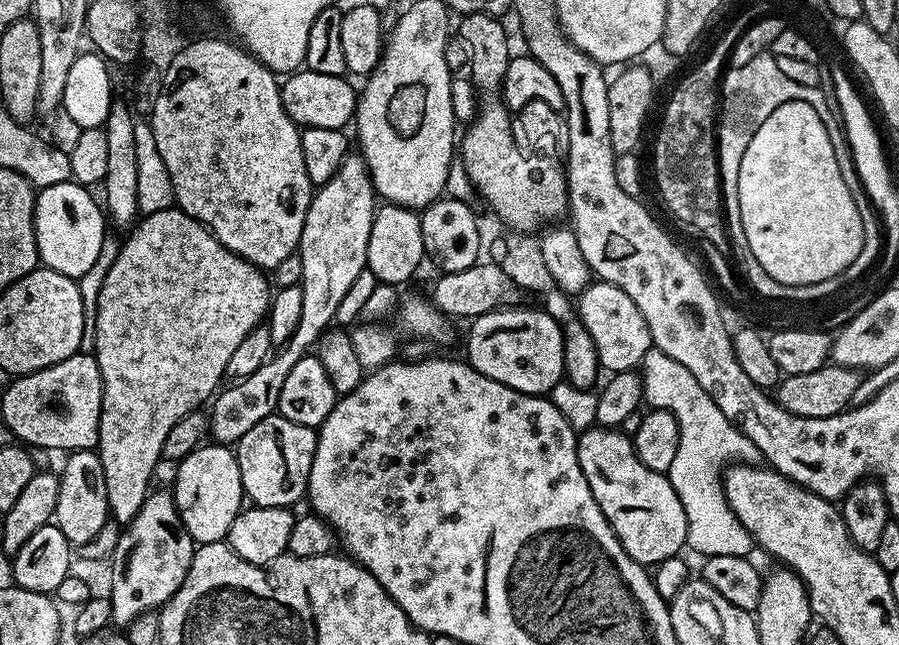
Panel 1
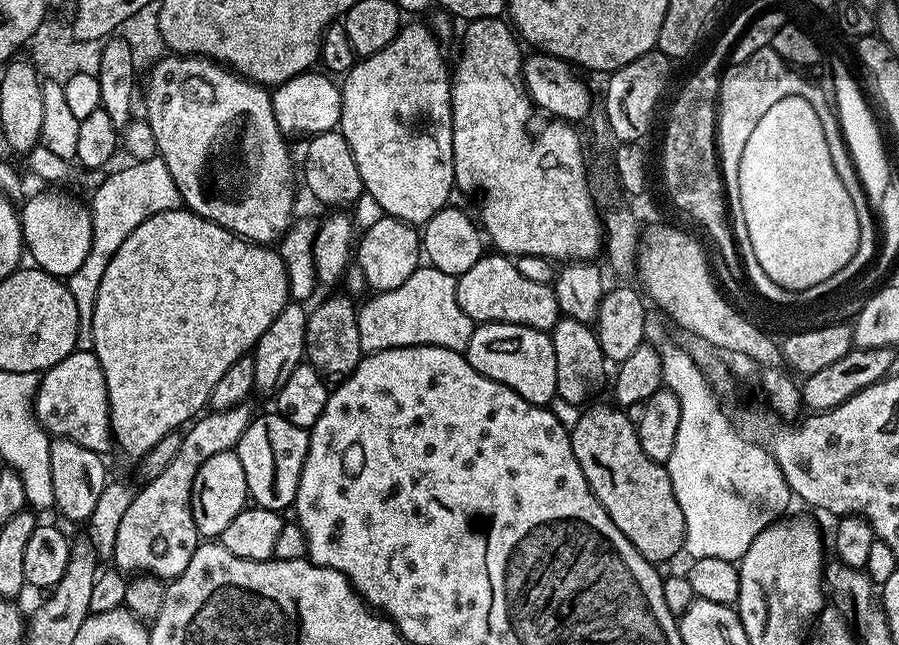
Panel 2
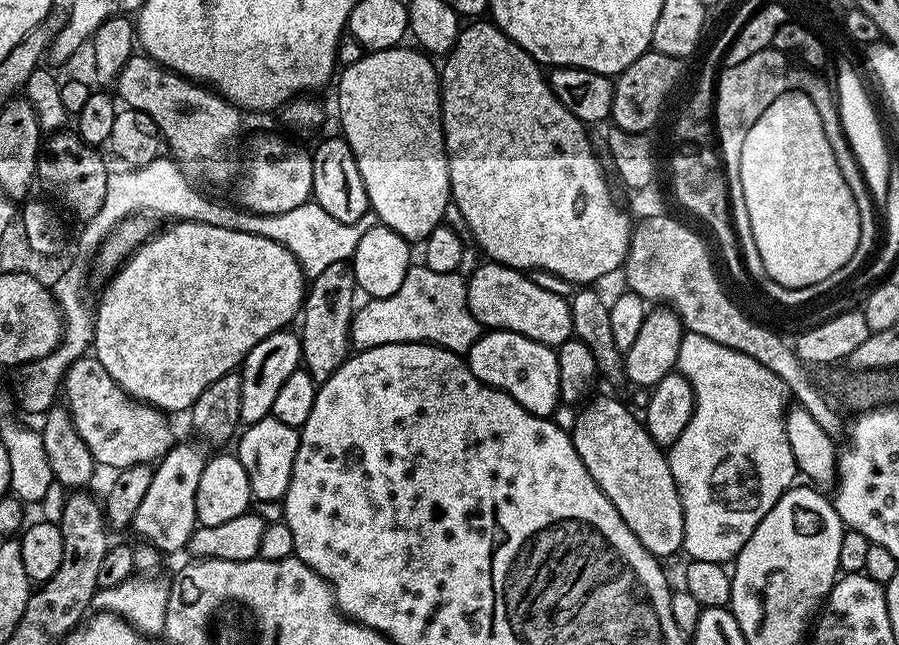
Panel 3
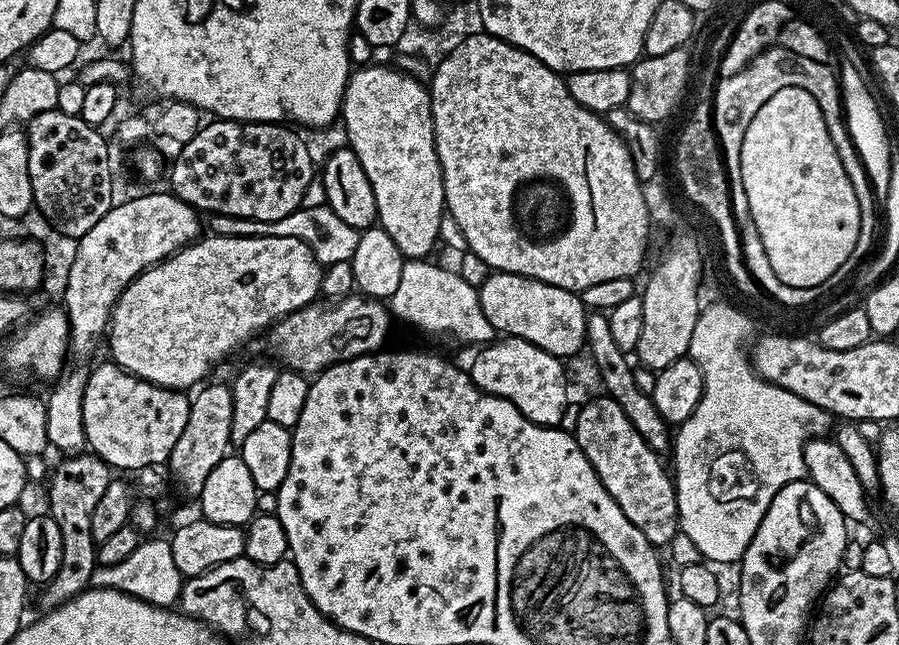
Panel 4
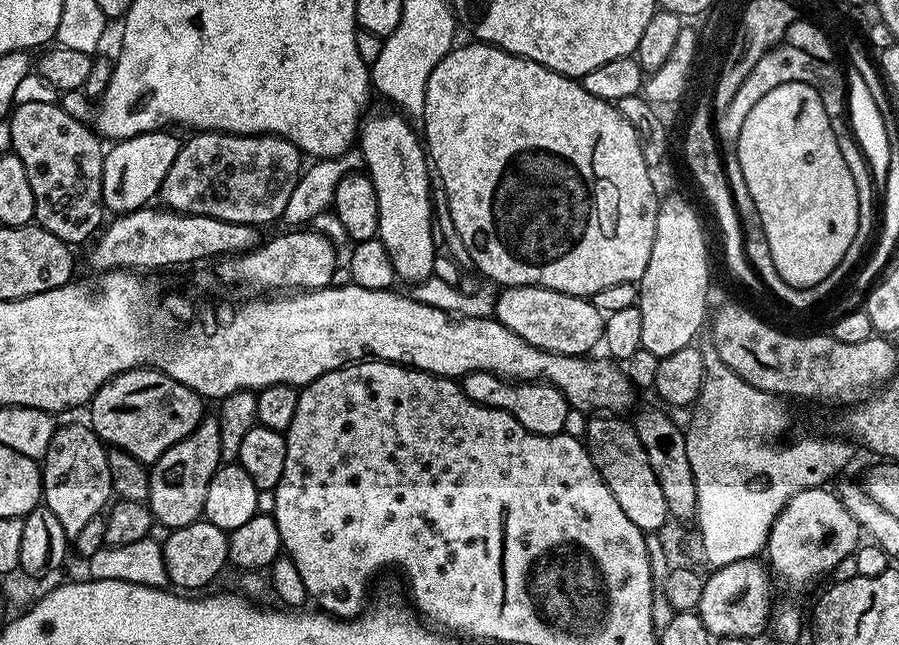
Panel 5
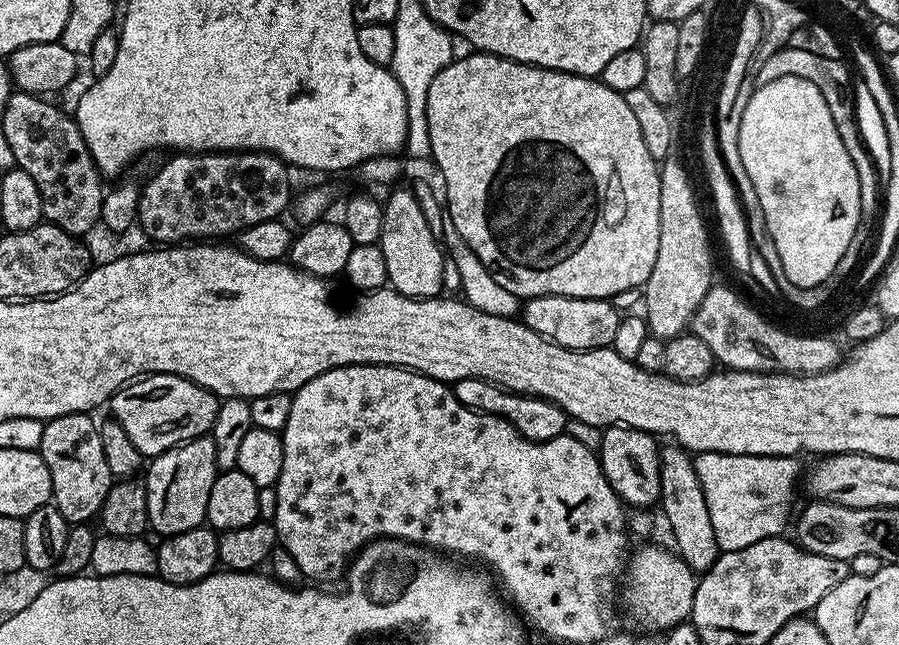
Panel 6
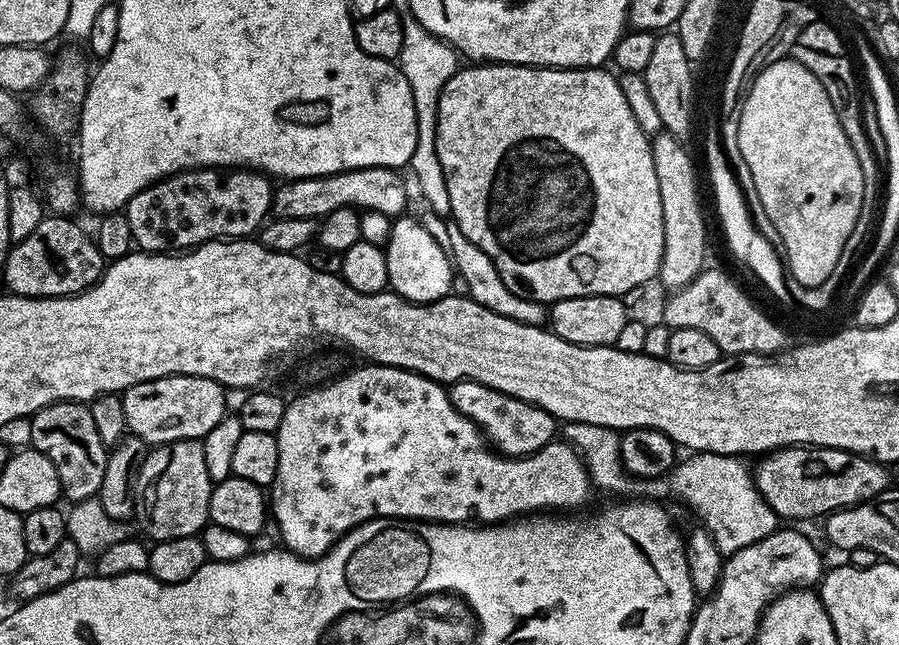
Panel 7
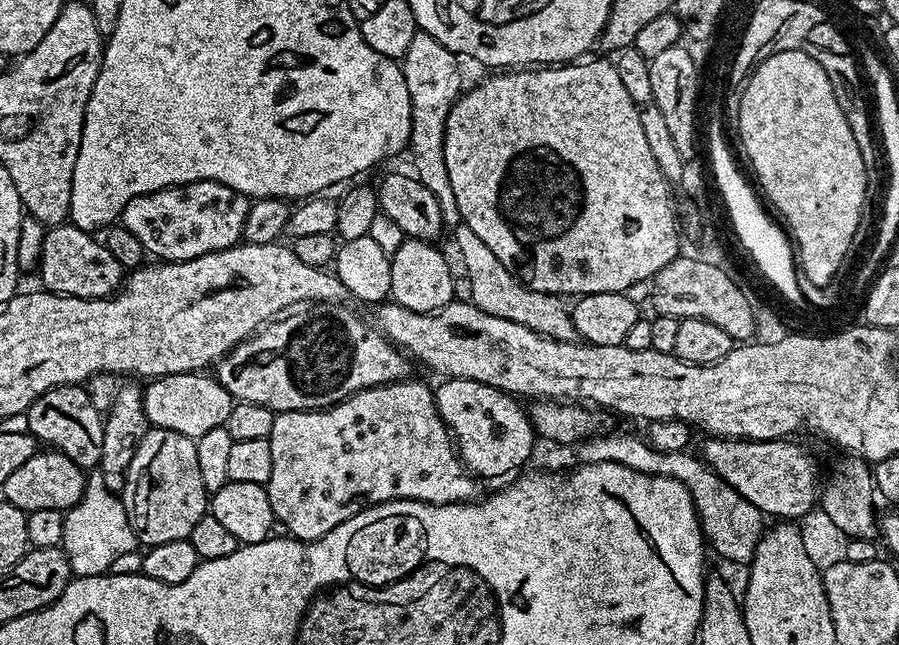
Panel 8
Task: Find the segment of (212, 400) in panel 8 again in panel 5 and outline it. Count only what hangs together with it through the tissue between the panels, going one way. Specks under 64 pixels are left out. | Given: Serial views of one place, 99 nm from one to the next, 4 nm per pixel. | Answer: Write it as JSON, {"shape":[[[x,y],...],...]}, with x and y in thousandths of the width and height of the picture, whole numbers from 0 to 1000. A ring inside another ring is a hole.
{"shape":[[[168,567],[147,571],[120,589],[100,622],[100,662],[117,690],[147,705],[161,722],[172,719],[189,691],[207,679],[229,643],[228,622],[214,602]]]}

